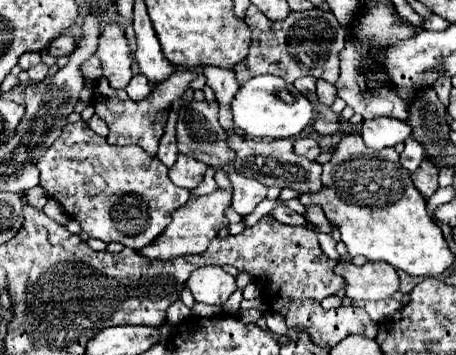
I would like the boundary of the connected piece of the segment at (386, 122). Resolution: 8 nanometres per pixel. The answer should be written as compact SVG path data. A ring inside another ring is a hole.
M373 118L361 124L361 138L371 150L395 146L411 136L411 126L395 118Z

